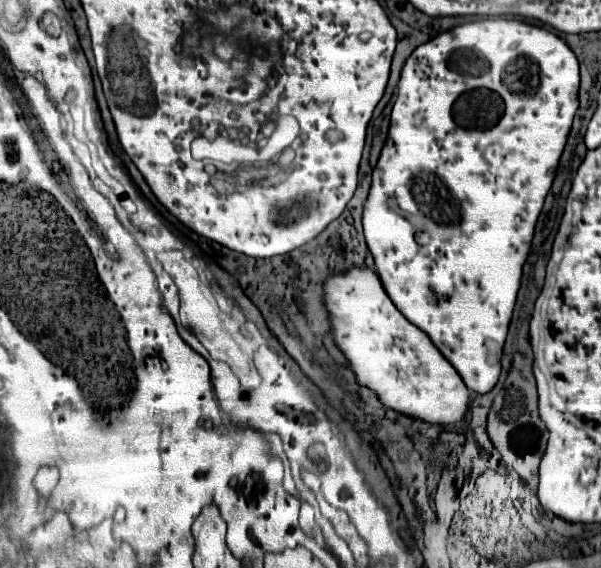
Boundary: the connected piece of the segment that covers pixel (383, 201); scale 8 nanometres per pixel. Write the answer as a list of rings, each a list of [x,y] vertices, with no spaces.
[[[482,19],[454,27],[430,39],[428,43],[418,45],[402,67],[398,81],[398,97],[394,101],[390,115],[388,137],[382,147],[380,159],[372,171],[372,187],[364,203],[364,217],[362,217],[364,239],[374,257],[374,265],[382,281],[382,287],[396,305],[396,309],[402,311],[402,315],[408,317],[408,321],[412,321],[432,339],[438,351],[446,357],[446,361],[450,361],[450,365],[458,371],[466,387],[474,393],[488,393],[500,377],[502,345],[508,333],[508,323],[520,289],[522,265],[530,253],[536,219],[550,191],[562,149],[566,145],[572,127],[574,113],[578,109],[578,85],[580,85],[578,59],[570,51],[570,47],[562,39],[558,39],[552,31],[516,19]]]

